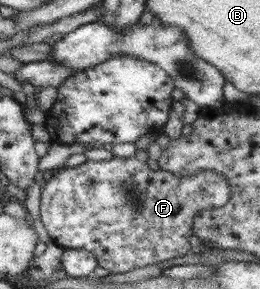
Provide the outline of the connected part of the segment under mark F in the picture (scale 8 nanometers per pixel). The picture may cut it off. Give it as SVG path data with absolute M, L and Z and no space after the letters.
M114 156L109 161L86 160L76 167L64 167L49 174L40 196L40 218L54 243L65 249L87 250L98 259L98 266L111 273L164 262L176 256L192 255L188 240L194 214L202 209L221 207L230 199L230 184L216 170L200 170L190 176L176 176L159 168L152 170L134 157Z

